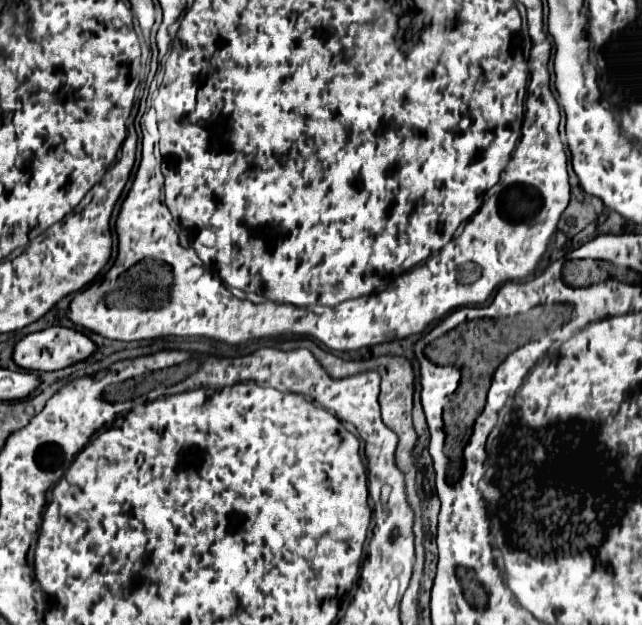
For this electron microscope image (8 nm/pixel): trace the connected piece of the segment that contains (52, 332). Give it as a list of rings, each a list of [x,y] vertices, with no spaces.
[[[52,326],[52,328],[40,330],[40,332],[34,332],[34,334],[28,334],[26,338],[22,338],[14,346],[12,358],[24,370],[46,372],[46,370],[60,370],[60,368],[66,368],[80,360],[86,360],[94,350],[96,350],[96,346],[88,336],[84,336],[76,330],[70,330],[70,328],[64,328],[64,326]]]

